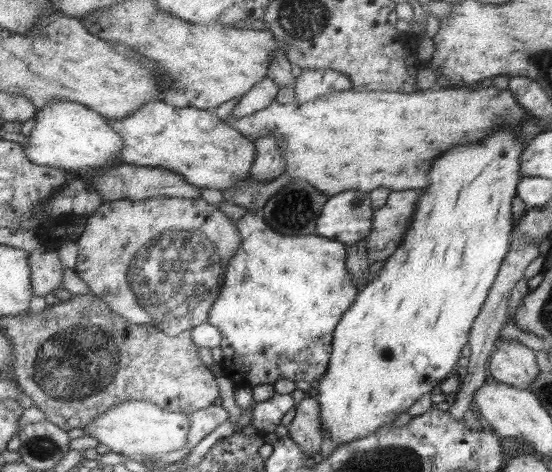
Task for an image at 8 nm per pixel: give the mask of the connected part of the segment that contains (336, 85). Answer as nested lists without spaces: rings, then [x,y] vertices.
[[[308,69],[294,80],[294,91],[300,102],[315,100],[334,90],[350,90],[351,78],[333,69]]]

